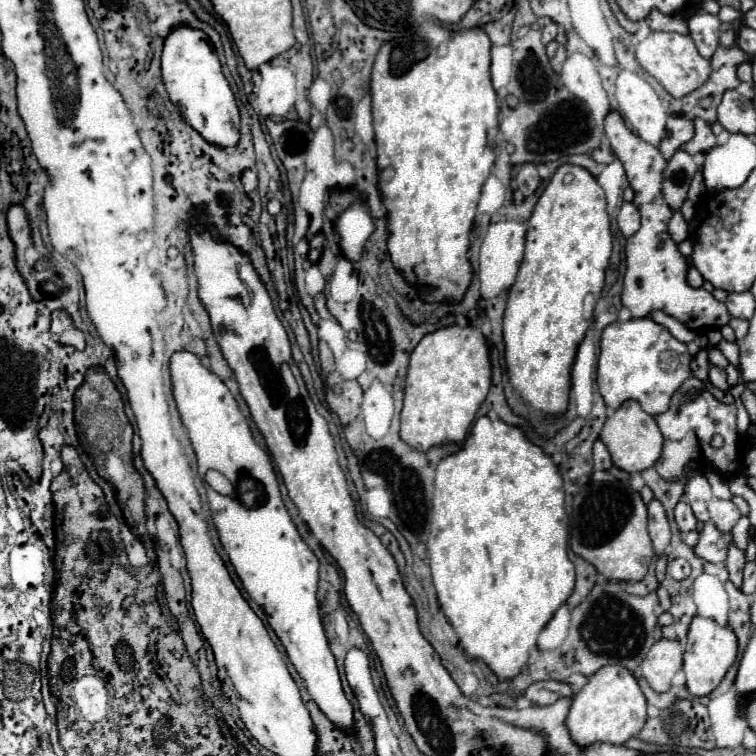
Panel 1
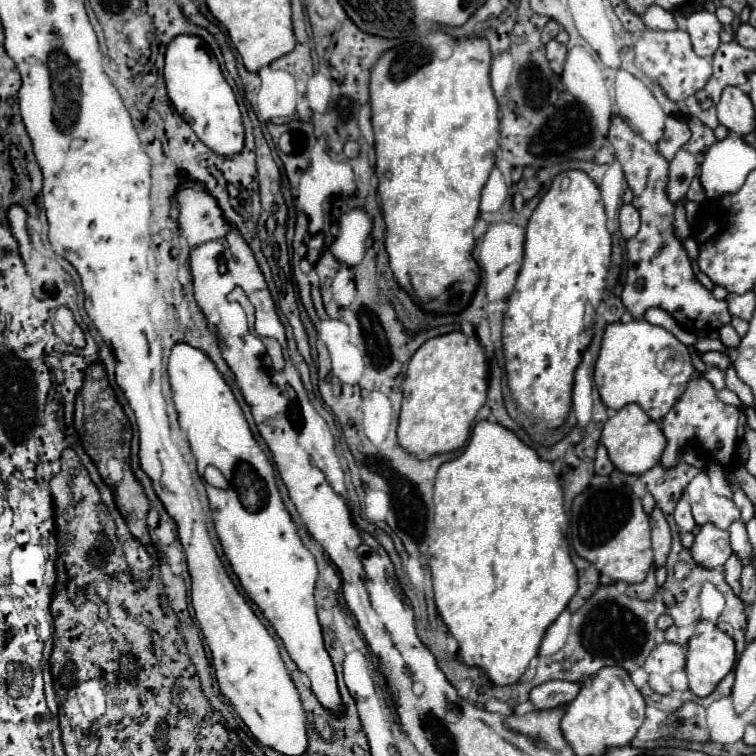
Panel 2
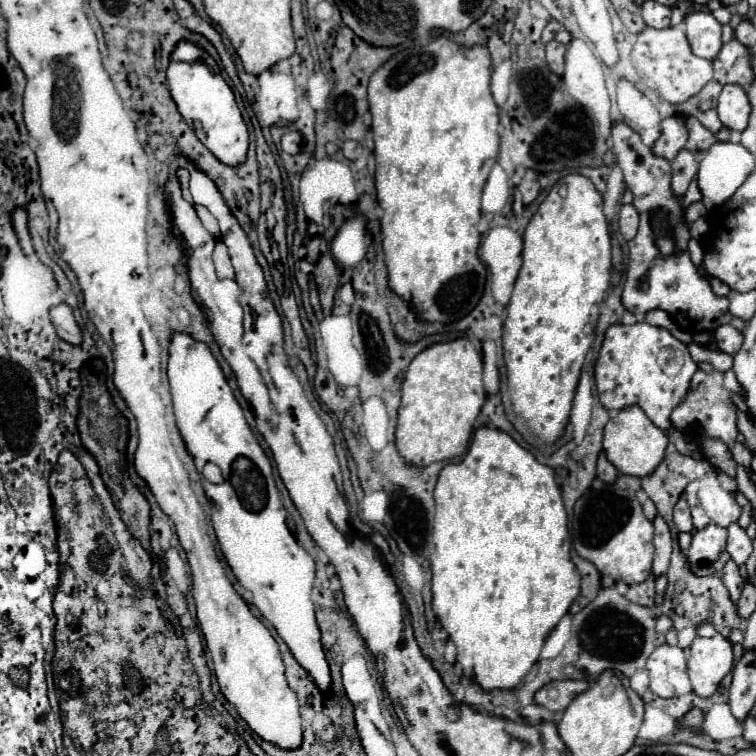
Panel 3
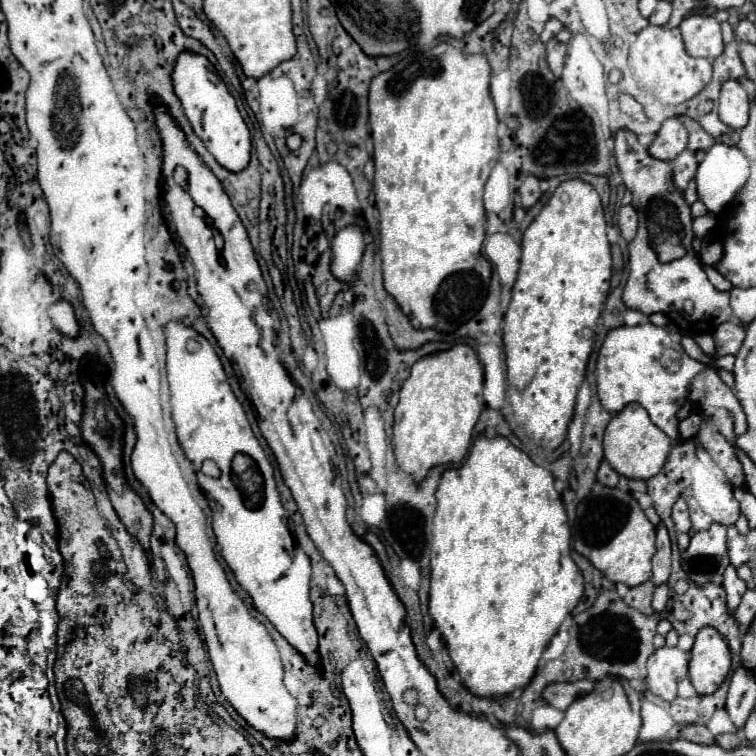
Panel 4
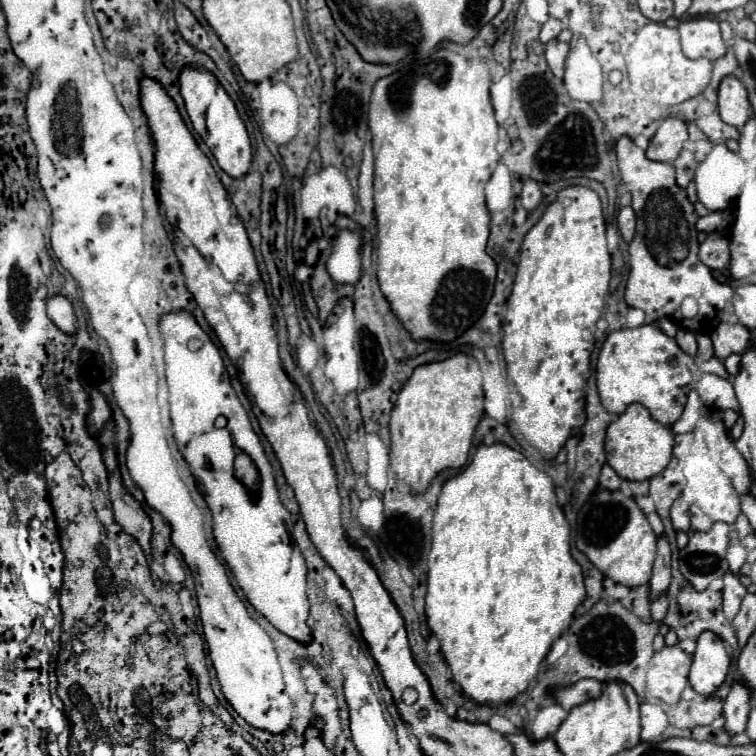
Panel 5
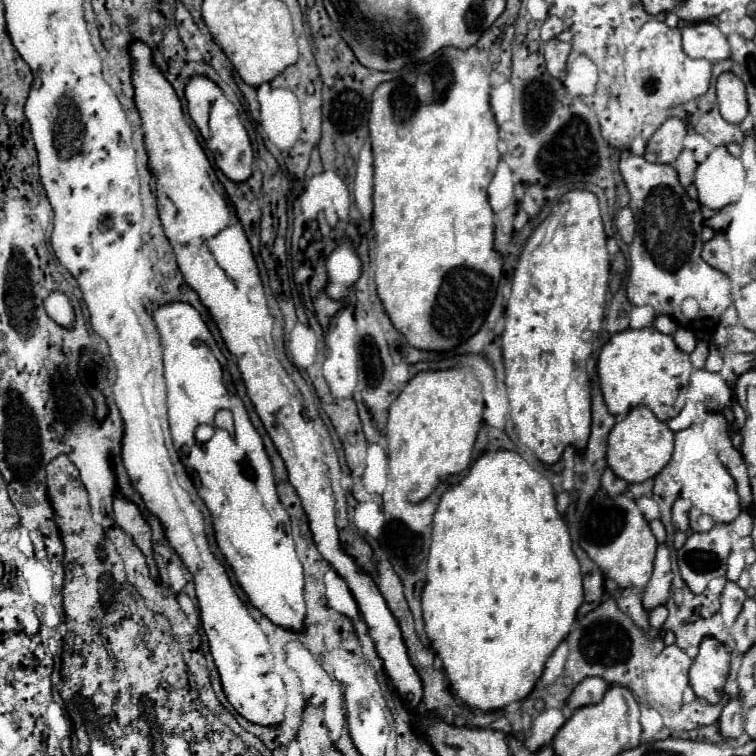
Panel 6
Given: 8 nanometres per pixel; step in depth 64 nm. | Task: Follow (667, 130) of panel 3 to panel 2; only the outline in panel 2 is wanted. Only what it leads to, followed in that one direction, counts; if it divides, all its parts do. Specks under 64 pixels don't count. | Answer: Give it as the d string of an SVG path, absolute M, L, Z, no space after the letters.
M668 116L666 128L664 128L664 136L658 142L658 152L666 160L672 160L674 154L690 140L690 136L692 136L692 132L690 132L690 128L688 128L688 124L684 120Z

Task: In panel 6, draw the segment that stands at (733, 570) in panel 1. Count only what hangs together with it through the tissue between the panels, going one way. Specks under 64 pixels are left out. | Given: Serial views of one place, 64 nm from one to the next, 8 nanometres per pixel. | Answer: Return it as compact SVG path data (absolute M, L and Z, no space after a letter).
M726 582L724 590L722 590L722 618L724 618L724 624L730 628L734 618L740 614L742 610L742 604L746 600L746 592L736 584L736 582Z

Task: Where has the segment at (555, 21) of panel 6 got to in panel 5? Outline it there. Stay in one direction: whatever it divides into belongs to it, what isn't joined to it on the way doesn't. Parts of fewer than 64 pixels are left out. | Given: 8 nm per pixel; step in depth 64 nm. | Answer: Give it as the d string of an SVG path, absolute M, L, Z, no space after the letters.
M550 18L544 26L542 26L542 30L540 30L540 42L548 42L548 40L552 40L552 38L556 38L560 32L562 32L562 28L564 28L564 24L560 22L560 20L556 20L556 18Z

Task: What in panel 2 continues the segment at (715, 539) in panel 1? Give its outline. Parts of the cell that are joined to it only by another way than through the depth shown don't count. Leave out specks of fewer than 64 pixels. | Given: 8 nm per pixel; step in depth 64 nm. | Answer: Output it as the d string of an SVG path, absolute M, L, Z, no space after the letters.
M704 524L696 534L696 540L690 552L692 552L692 558L706 568L724 566L724 562L732 554L728 532L716 528L714 524Z

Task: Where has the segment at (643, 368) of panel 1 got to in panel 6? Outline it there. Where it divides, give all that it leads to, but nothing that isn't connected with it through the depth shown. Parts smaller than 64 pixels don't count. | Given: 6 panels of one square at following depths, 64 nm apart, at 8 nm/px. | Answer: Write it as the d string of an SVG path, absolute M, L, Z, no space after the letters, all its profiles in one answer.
M654 326L650 328L640 328L640 330L622 330L610 336L610 340L604 344L600 358L598 358L598 378L600 378L600 388L604 394L604 402L608 410L614 416L626 416L630 408L634 406L646 406L654 412L654 416L662 422L674 418L680 414L684 408L684 392L688 390L690 384L690 374L692 374L692 362L686 352L682 352L674 338L668 334L658 332Z

